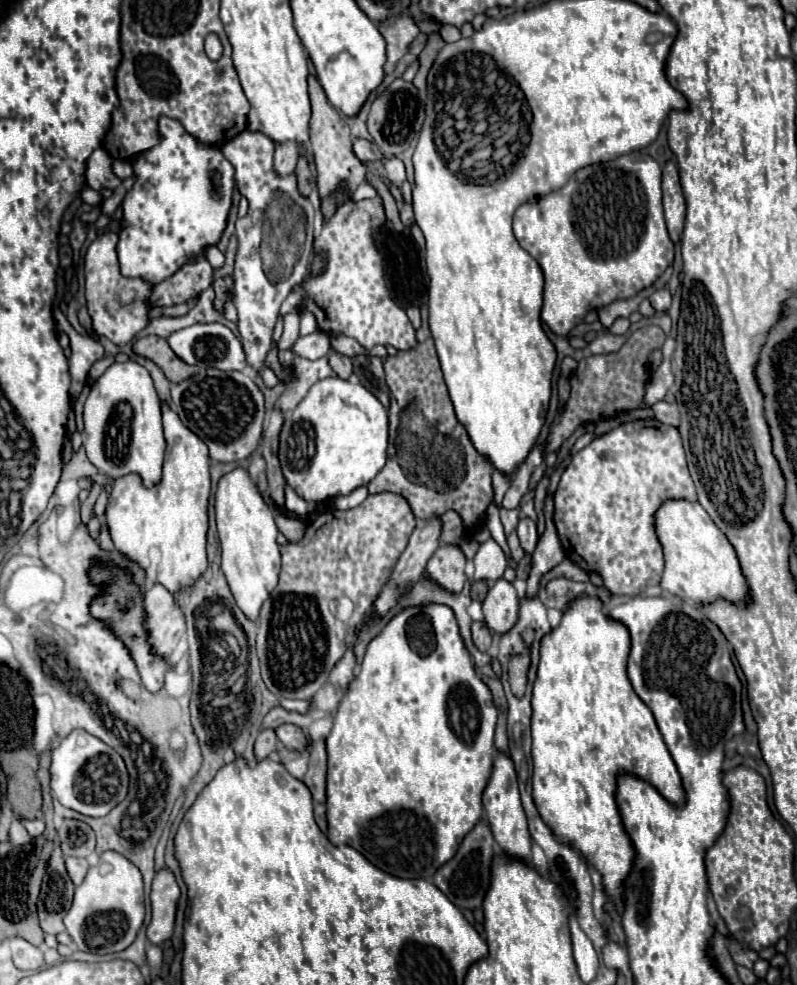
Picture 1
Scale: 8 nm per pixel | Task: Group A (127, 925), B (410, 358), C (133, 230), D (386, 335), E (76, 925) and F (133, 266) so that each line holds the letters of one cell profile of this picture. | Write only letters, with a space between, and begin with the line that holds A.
A E
B
C F
D

